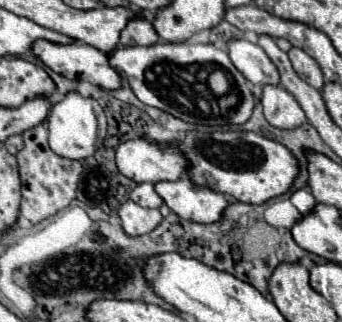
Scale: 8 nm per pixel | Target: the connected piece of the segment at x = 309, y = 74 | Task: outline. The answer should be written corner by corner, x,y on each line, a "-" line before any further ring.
292,48
292,50
288,52
288,56
290,56
290,62
292,62
296,74
298,74
304,82
308,82
308,84
310,84
312,88
316,88
316,90
320,90
320,88
324,86
324,74
322,74
318,62
316,62
312,56
308,56
308,54
306,54
304,50
300,50
300,48

